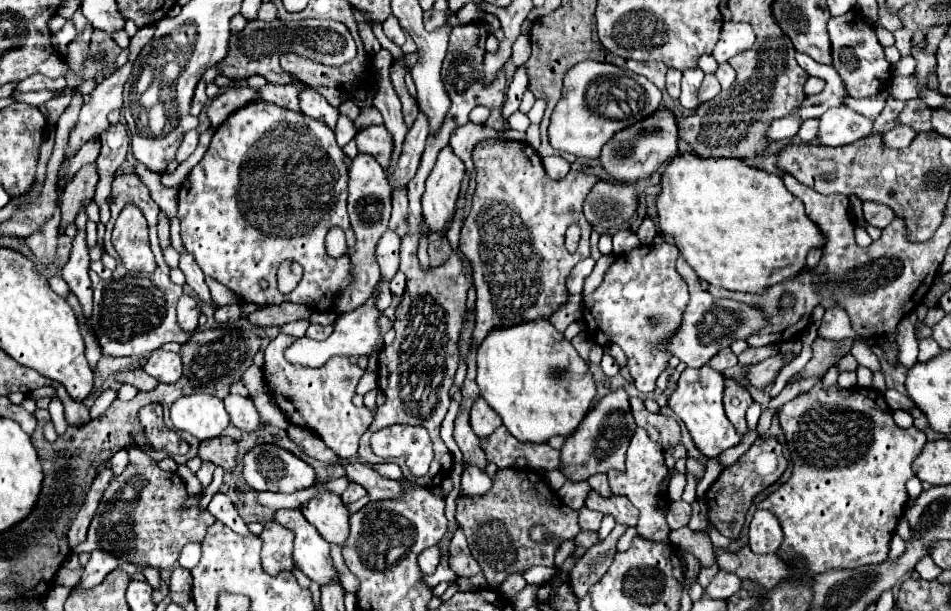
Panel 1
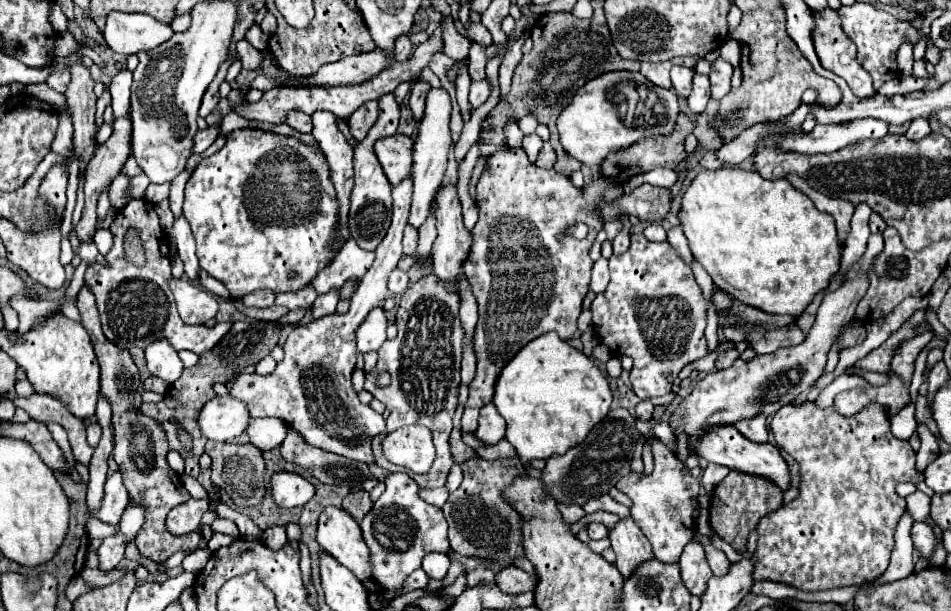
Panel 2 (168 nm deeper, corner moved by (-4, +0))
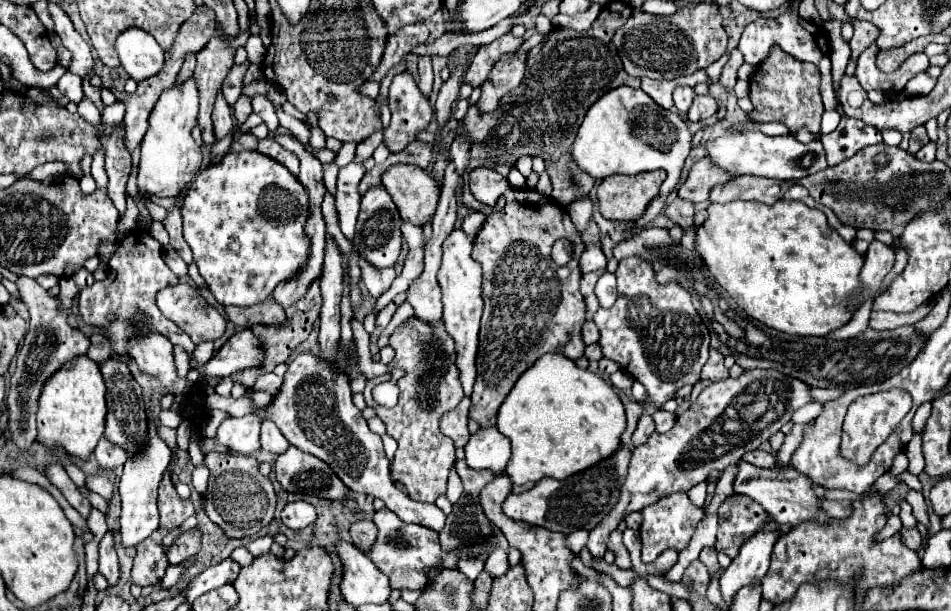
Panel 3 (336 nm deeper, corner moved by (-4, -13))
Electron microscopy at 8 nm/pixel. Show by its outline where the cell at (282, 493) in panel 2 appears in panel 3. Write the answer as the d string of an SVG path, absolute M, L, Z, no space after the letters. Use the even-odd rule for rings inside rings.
M296 501L296 503L288 503L282 511L282 523L288 527L288 529L304 529L308 525L314 525L316 521L316 509L314 505L310 503L304 503L304 501Z

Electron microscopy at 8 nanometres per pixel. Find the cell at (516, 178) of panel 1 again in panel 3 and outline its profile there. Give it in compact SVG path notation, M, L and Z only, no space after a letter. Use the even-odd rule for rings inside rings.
M508 185L506 193L506 207L500 213L492 213L486 217L484 227L476 235L472 259L482 265L482 289L484 289L484 315L482 315L482 327L480 327L480 347L478 347L478 359L476 359L476 385L472 391L472 407L470 407L470 419L478 421L480 427L492 427L496 425L496 415L500 405L504 403L510 389L516 385L520 375L536 363L546 353L562 353L572 361L578 361L584 355L584 341L582 341L582 325L584 325L584 297L580 293L580 255L584 251L584 243L580 241L580 233L572 225L566 209L552 199L540 195L532 189L512 189ZM556 239L568 239L574 243L574 257L568 265L558 267L552 257L552 243Z

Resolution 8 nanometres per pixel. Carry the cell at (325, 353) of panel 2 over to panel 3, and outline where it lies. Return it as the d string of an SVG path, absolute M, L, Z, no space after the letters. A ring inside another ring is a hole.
M300 353L290 365L284 375L284 385L280 387L278 395L274 397L272 405L264 411L254 411L248 397L220 397L216 393L208 395L208 409L222 409L230 415L246 415L254 413L260 419L270 417L276 427L282 431L286 441L318 459L328 463L332 471L342 479L342 483L356 493L370 493L386 503L404 523L418 523L432 531L442 531L446 523L446 515L428 503L412 501L404 491L400 491L392 477L390 477L390 463L384 455L382 437L368 429L366 419L362 417L360 409L352 403L352 391L348 377L344 373L332 373L320 357L310 353Z

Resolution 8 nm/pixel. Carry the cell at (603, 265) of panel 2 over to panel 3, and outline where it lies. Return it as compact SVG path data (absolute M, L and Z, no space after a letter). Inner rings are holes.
M604 273L600 279L598 279L598 285L596 285L596 297L600 301L600 307L612 307L618 293L616 293L616 277L612 273Z

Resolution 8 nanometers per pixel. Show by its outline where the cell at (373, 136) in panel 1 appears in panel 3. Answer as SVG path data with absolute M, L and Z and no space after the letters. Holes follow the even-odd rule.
M396 165L384 173L382 183L404 221L416 223L418 227L432 221L440 199L440 187L424 169Z

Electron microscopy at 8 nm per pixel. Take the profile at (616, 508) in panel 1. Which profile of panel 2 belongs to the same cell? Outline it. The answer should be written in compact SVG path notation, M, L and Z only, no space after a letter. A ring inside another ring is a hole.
M632 516L620 518L608 532L608 540L616 552L616 568L624 578L628 578L642 560L652 558L652 546Z

